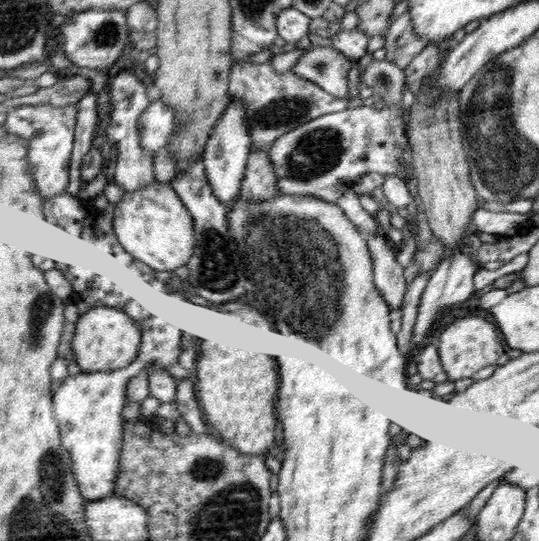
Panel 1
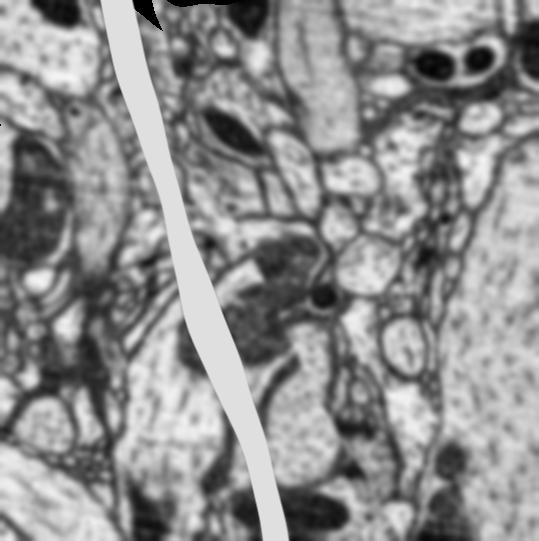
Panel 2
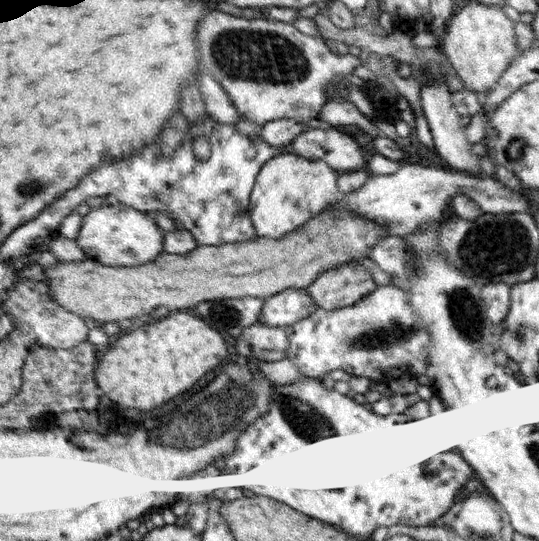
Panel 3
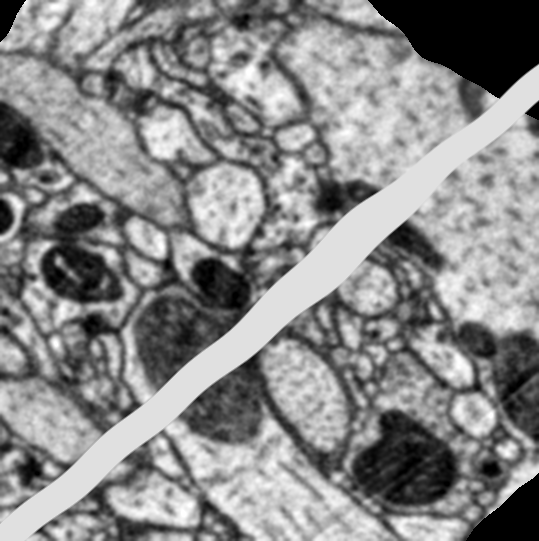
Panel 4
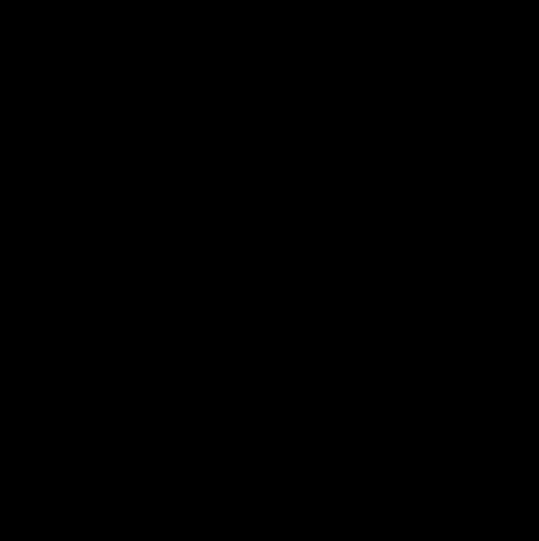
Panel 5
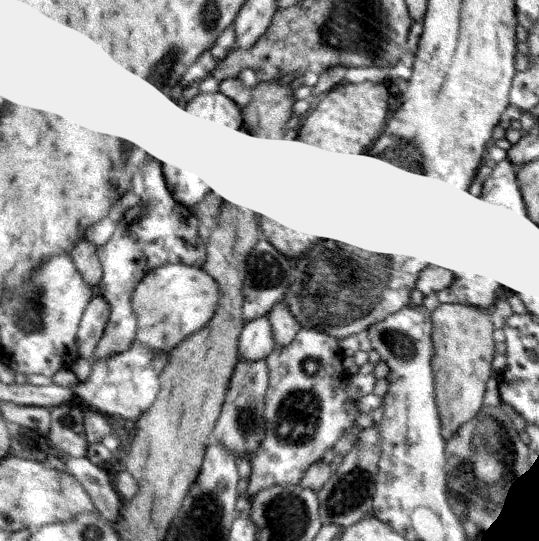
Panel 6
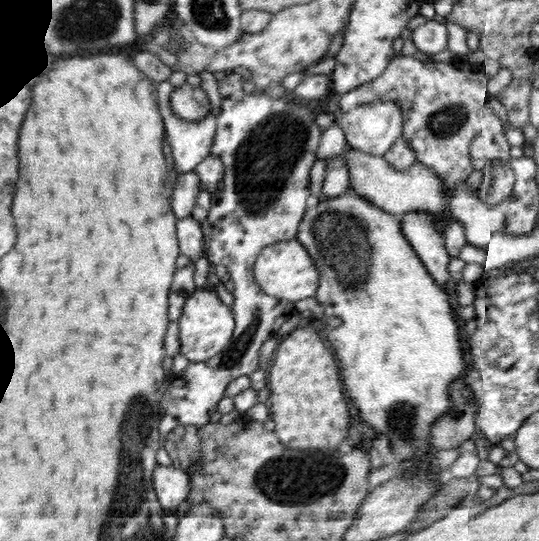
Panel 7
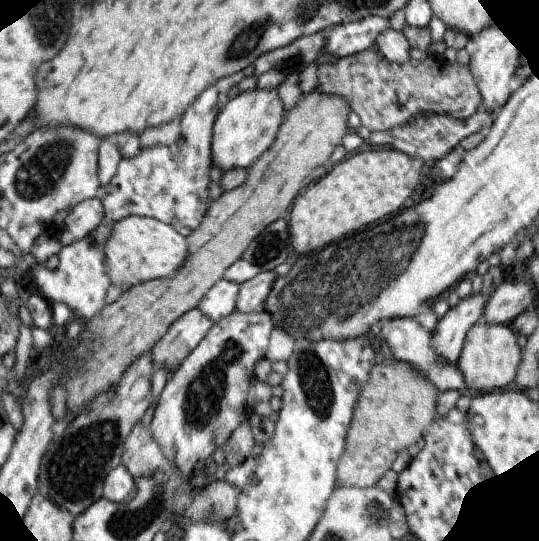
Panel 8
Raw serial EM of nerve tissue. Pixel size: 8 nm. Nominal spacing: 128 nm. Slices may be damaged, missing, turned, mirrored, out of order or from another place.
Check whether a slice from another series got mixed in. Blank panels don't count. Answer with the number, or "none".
none

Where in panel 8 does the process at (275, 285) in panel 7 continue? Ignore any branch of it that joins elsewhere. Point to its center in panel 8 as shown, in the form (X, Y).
(146, 247)

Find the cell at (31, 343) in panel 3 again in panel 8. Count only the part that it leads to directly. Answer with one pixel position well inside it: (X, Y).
(380, 91)

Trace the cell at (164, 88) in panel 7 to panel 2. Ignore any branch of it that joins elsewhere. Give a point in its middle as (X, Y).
(479, 156)

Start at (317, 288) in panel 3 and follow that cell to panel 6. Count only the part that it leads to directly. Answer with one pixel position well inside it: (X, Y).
(239, 421)

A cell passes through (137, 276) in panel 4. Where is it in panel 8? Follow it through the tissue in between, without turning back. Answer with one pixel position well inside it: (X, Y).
(253, 289)

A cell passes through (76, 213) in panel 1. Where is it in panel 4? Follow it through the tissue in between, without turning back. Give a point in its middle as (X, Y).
(295, 137)

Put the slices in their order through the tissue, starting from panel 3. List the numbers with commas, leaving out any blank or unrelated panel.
3, 8, 6, 4, 1, 2, 7

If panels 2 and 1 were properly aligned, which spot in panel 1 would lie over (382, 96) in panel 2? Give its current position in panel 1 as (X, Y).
(142, 48)

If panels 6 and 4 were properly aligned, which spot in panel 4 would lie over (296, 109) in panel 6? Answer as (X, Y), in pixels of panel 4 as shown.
(345, 367)

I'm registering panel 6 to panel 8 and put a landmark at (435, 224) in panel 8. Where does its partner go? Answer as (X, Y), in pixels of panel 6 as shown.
(428, 122)

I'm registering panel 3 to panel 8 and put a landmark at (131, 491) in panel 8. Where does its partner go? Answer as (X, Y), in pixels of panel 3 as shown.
(490, 316)

